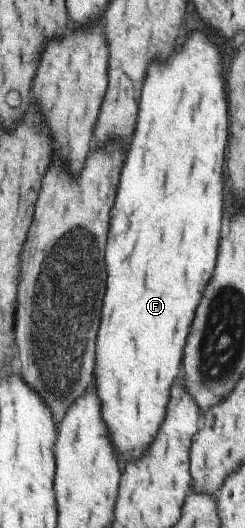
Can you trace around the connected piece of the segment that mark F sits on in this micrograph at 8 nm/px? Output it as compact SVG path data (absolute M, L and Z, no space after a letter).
M191 34L167 64L149 64L139 96L137 126L121 166L105 246L107 290L95 340L93 384L101 402L101 420L111 434L117 458L139 458L163 422L169 386L177 378L185 336L203 288L211 278L223 216L223 160L227 110L221 62L215 44Z

